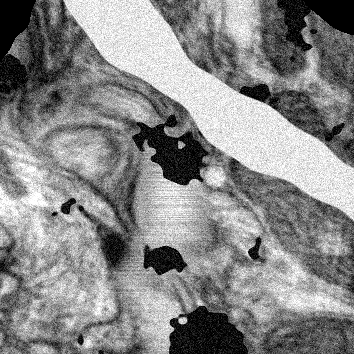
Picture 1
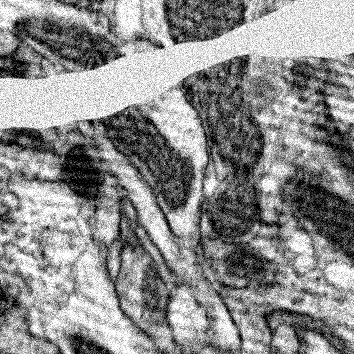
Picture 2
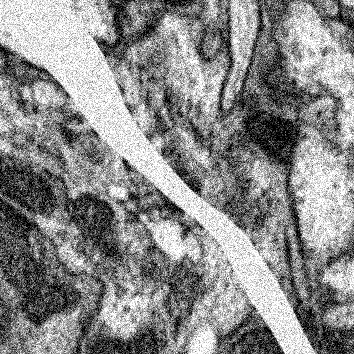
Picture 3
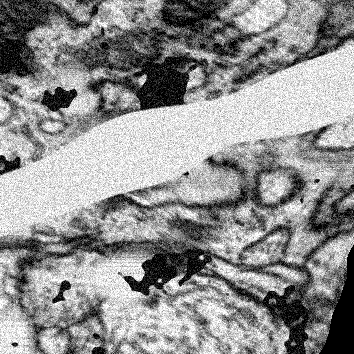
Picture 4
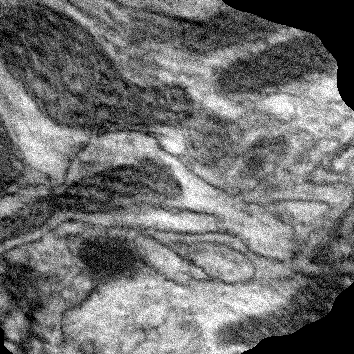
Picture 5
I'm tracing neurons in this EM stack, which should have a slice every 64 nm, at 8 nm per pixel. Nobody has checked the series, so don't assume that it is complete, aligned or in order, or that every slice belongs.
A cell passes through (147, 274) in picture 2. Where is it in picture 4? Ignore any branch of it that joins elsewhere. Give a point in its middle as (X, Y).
(271, 248)

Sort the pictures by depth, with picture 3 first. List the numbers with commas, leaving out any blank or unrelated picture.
3, 4, 1, 5, 2

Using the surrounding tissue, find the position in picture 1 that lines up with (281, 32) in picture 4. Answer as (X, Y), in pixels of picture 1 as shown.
(214, 2)

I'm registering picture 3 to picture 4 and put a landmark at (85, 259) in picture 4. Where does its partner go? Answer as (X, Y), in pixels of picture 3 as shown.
(298, 194)

